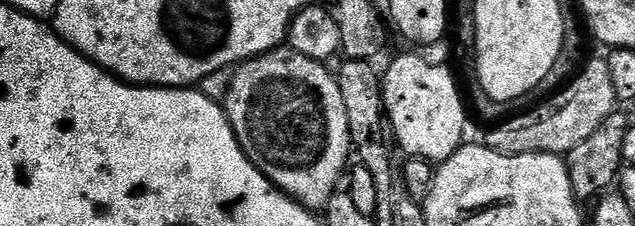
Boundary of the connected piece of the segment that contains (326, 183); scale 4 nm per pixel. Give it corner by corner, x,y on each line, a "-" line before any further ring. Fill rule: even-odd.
274,48
239,65
231,73
228,93
222,99
230,126
252,165
281,192
309,210
327,209
330,198
341,187
342,177
349,167
348,155
351,157
354,152
350,122
346,118
346,102
342,102
342,90
333,69
331,72
328,67
327,63
306,58
306,54
298,54
298,50
293,48

